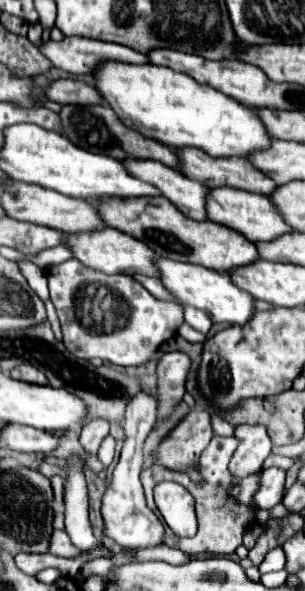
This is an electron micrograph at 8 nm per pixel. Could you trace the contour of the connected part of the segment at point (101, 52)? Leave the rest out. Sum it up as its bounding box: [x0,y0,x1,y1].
[38,37,148,75]

